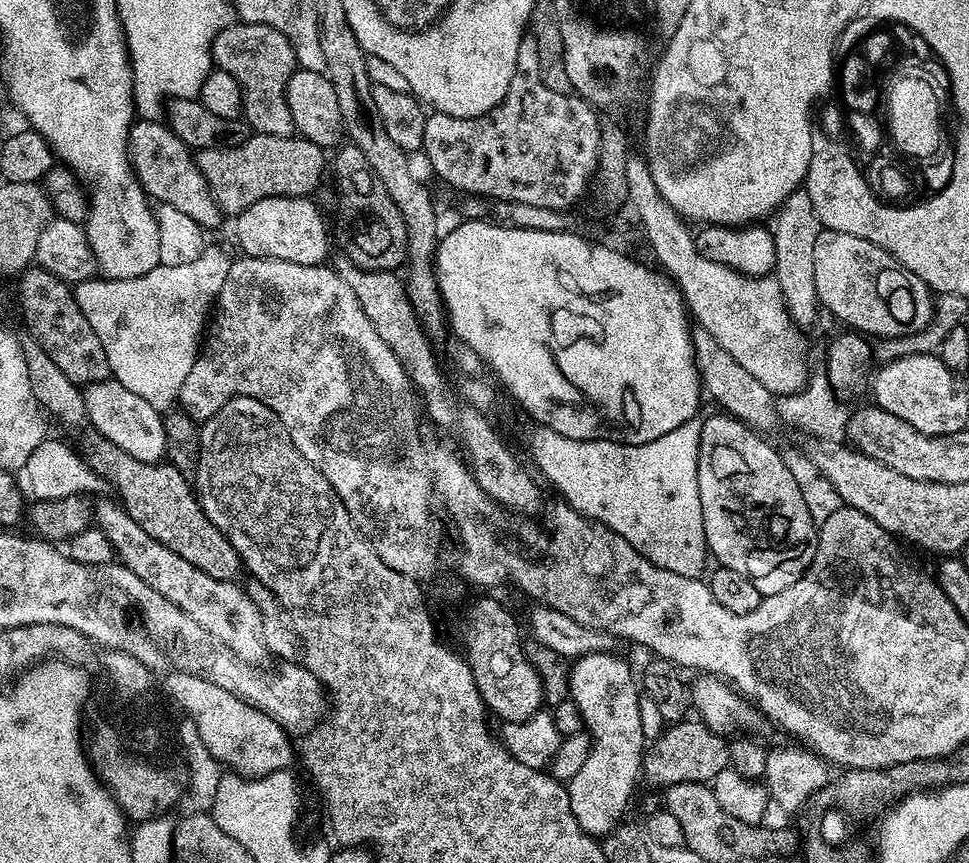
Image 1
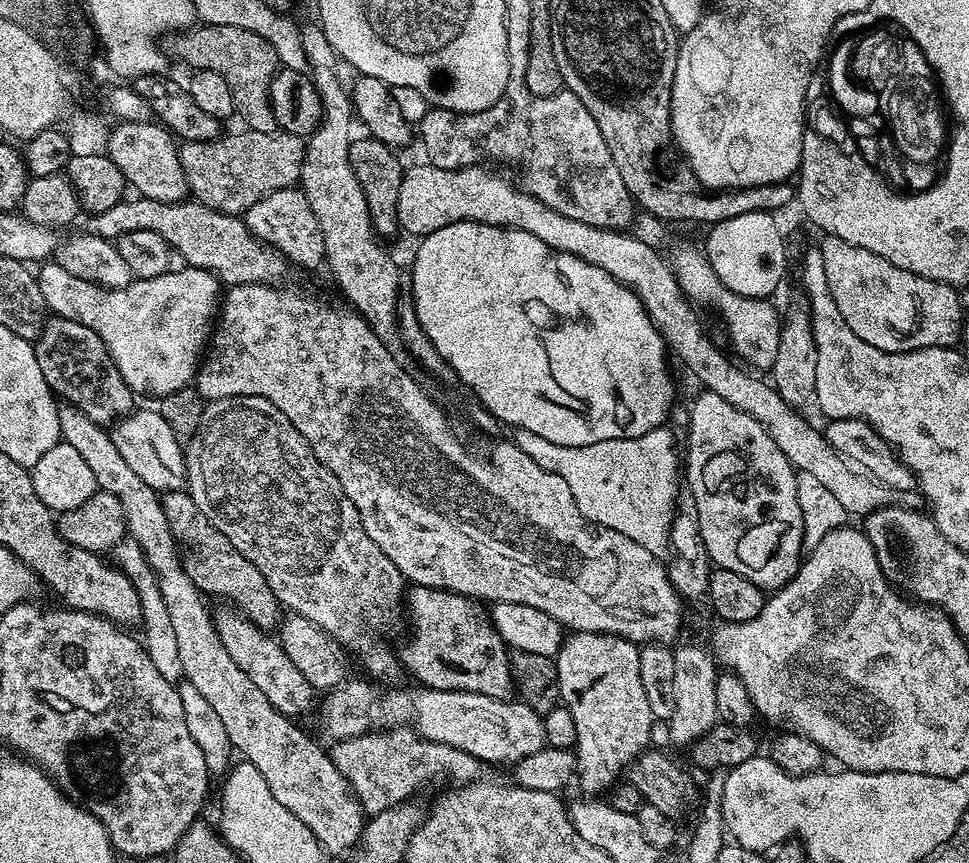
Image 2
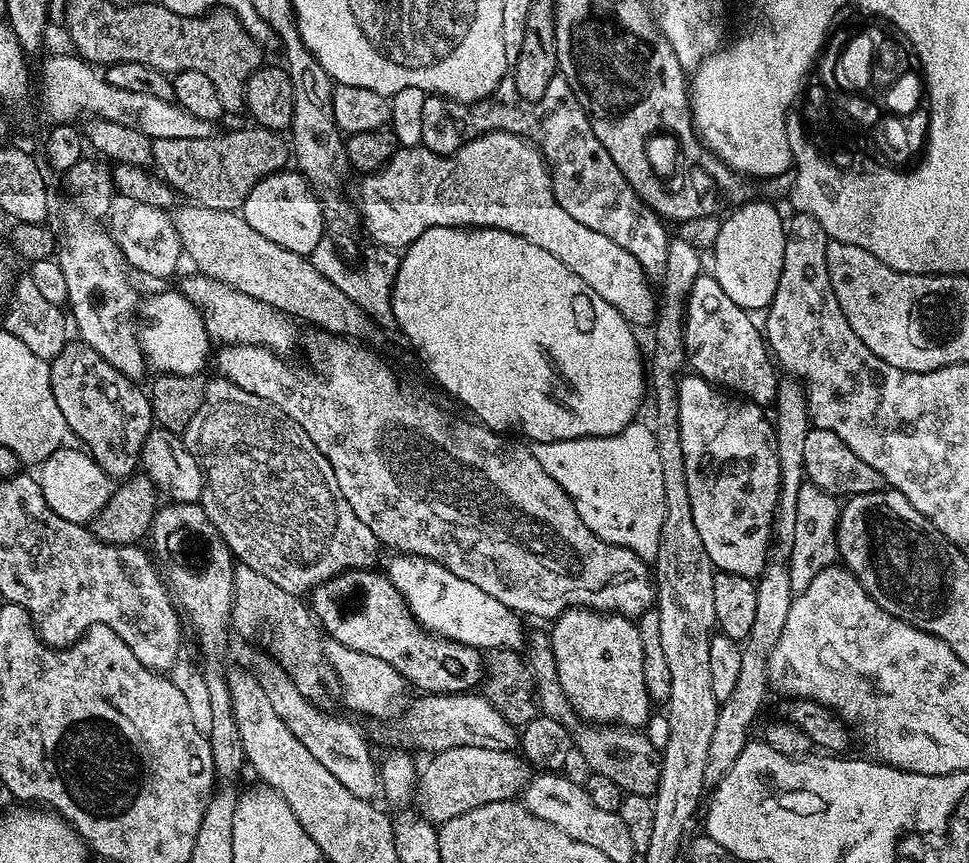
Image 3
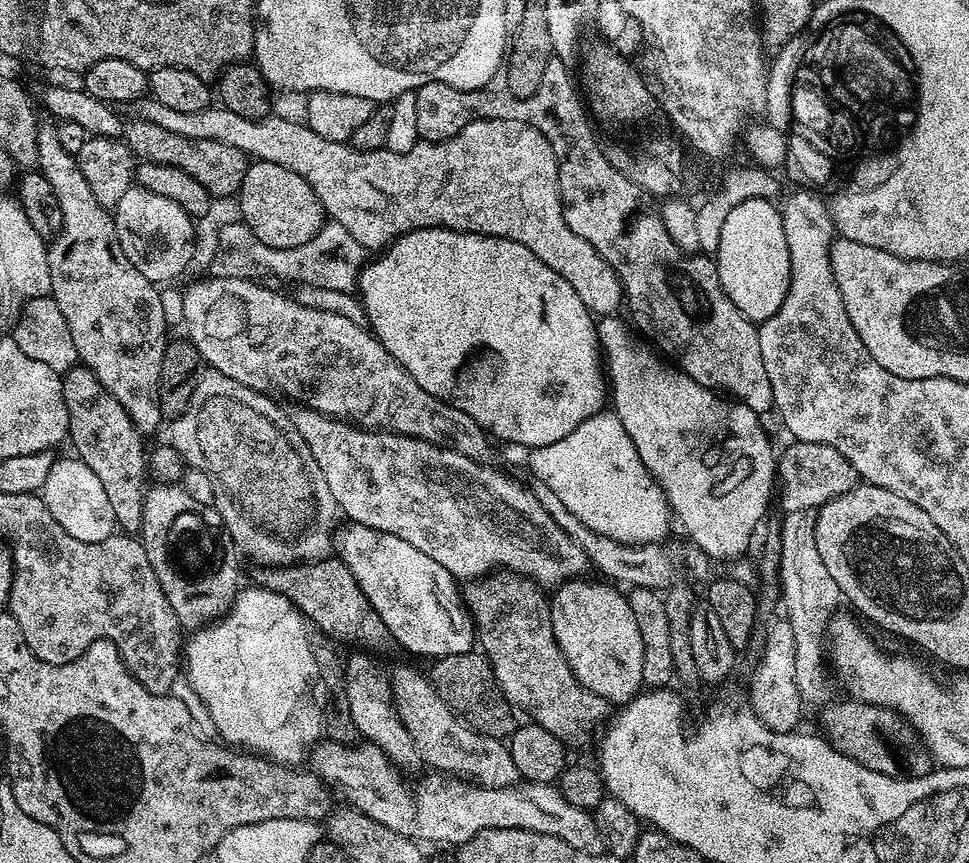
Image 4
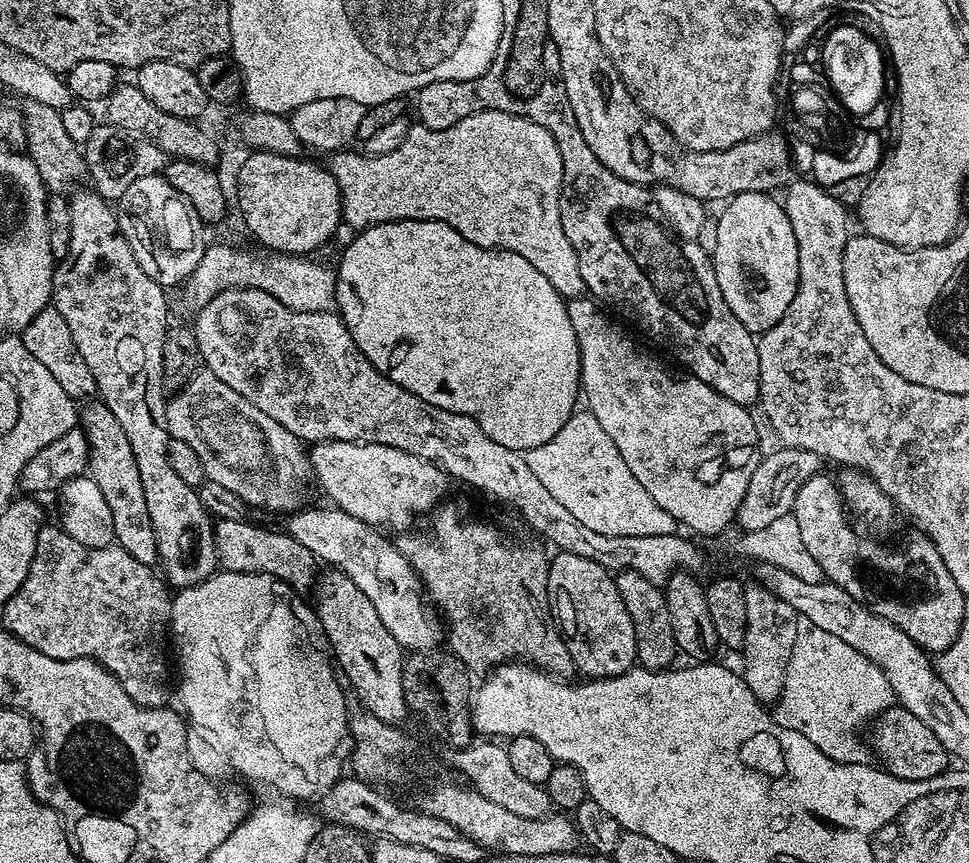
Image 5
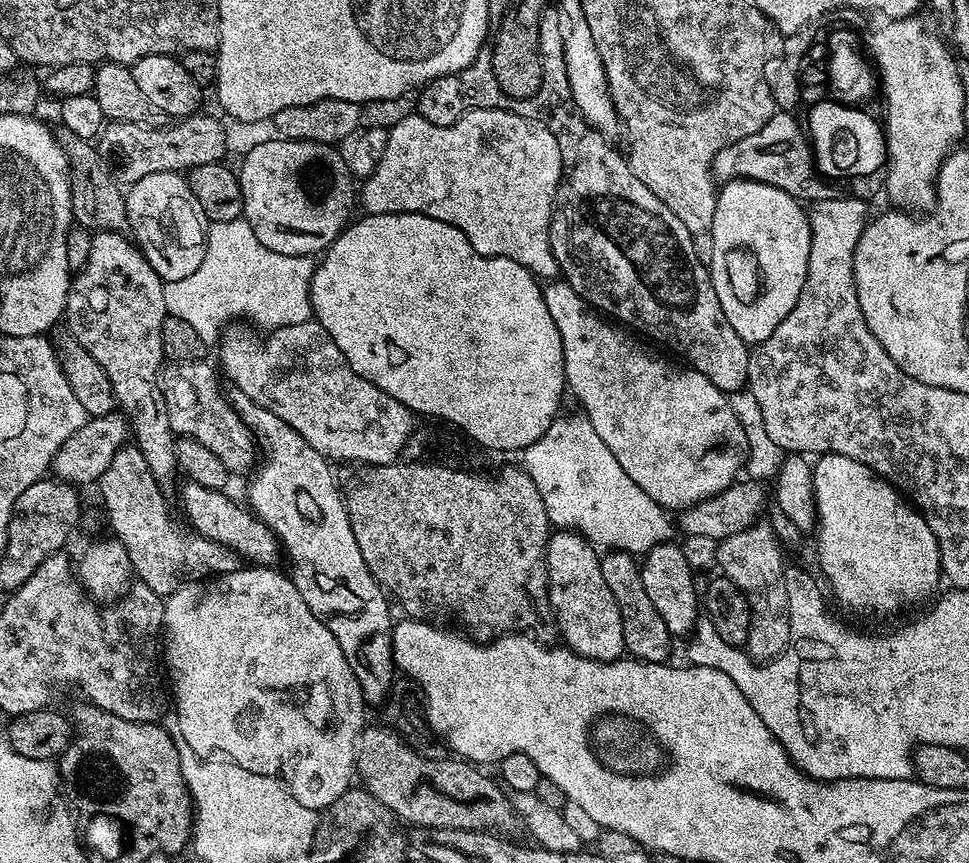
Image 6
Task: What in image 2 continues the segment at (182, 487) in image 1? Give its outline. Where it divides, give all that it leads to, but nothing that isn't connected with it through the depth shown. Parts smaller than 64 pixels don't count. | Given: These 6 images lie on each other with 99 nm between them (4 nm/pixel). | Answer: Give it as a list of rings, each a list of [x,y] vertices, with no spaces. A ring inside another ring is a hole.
[[[165,491],[162,503],[172,538],[186,553],[182,560],[184,570],[201,593],[209,597],[225,596],[228,599],[225,601],[231,607],[243,612],[259,628],[275,629],[282,620],[282,605],[263,577],[262,570],[258,570],[258,566],[254,566],[254,562],[250,562],[250,558],[246,558],[242,550],[238,550],[234,542],[230,542],[230,538],[226,538],[226,534],[222,534],[222,530],[218,530],[218,526],[214,526],[206,514],[202,514],[202,510],[198,510],[194,498],[187,491]]]

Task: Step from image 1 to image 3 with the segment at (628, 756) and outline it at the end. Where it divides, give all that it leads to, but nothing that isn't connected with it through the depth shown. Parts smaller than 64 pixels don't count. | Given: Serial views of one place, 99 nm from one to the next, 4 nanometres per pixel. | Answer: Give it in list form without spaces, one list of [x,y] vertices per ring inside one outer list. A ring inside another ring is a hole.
[[[568,608],[562,615],[551,621],[550,628],[552,628],[550,639],[554,650],[556,677],[562,686],[562,694],[566,694],[566,698],[570,702],[570,706],[575,710],[577,717],[581,721],[594,724],[627,726],[633,730],[643,729],[650,719],[650,711],[648,712],[650,701],[646,690],[646,681],[642,678],[642,638],[640,637],[637,621],[626,616],[619,616],[616,612],[596,612],[593,608]]]

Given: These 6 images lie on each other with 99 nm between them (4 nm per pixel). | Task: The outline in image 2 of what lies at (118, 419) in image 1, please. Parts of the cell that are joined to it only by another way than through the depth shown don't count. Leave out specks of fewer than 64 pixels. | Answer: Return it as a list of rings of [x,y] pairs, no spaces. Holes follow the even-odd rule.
[[[135,409],[116,422],[110,435],[119,454],[129,463],[134,474],[137,474],[138,478],[152,489],[157,492],[177,492],[185,487],[187,468],[183,445],[177,442],[177,437],[170,428],[170,424],[164,420],[157,409]]]

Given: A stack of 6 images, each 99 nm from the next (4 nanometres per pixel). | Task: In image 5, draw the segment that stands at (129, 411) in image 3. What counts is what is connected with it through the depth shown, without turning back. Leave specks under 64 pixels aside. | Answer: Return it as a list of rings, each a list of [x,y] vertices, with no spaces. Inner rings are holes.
[[[88,402],[79,409],[78,427],[88,439],[88,472],[94,483],[98,484],[98,489],[102,490],[102,495],[110,506],[116,530],[149,529],[150,514],[146,510],[146,494],[142,494],[142,478],[138,475],[138,462],[134,462],[134,450],[130,450],[126,430],[122,430],[118,418],[110,414],[110,410],[103,402]]]

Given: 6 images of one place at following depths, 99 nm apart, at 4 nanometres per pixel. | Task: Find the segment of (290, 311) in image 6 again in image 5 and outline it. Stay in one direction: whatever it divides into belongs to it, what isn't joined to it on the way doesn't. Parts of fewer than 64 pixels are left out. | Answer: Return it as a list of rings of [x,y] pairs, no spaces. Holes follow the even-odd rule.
[[[209,243],[205,247],[203,259],[179,289],[180,300],[189,308],[189,313],[199,312],[215,296],[231,288],[262,290],[278,298],[282,306],[299,312],[330,312],[336,308],[336,277],[331,267],[323,268],[310,261],[312,259],[298,254],[260,252],[243,252],[228,244]]]

